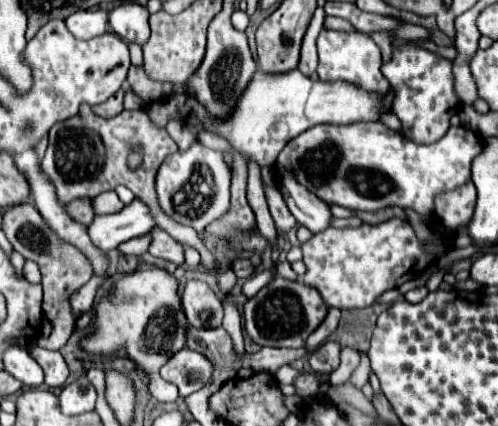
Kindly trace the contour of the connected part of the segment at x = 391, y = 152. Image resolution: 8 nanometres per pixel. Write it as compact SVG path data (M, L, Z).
M382 122L354 126L318 124L286 144L278 156L278 166L284 166L286 152L288 170L294 178L328 204L364 212L398 206L428 218L434 214L440 194L470 182L472 160L482 148L482 136L464 126L452 126L432 144L418 144L402 138L400 132L390 130Z

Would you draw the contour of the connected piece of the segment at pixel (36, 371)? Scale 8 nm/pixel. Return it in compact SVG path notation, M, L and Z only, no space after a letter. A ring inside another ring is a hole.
M14 346L4 350L2 362L4 362L4 370L14 378L18 378L28 388L38 388L44 382L44 372L40 364L24 348Z

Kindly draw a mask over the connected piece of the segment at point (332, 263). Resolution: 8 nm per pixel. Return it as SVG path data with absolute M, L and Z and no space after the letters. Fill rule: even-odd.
M398 218L380 226L362 224L360 228L324 230L304 242L302 252L308 268L302 280L318 288L324 302L338 310L366 308L382 292L398 288L410 278L418 278L432 264L432 256L424 254L412 226Z

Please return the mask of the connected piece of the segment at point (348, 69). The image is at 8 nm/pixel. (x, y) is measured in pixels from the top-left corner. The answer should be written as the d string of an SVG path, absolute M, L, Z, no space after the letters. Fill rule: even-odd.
M322 30L318 36L318 76L322 80L348 80L356 86L362 86L364 90L378 90L382 94L388 92L388 82L382 78L380 66L382 56L376 42L360 32L334 32L334 30Z

